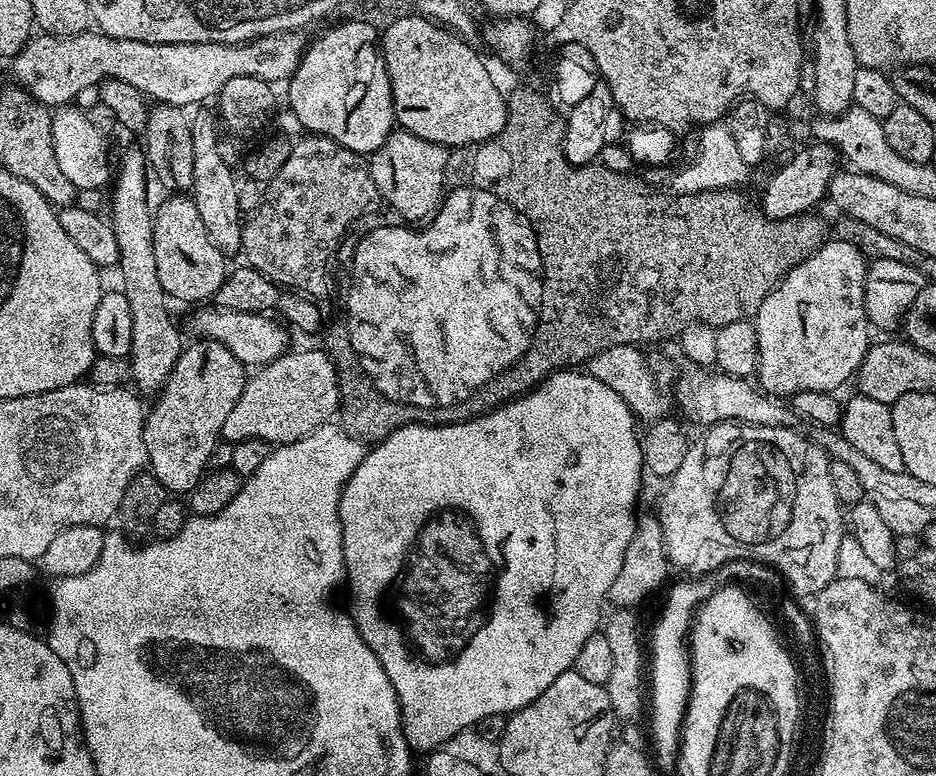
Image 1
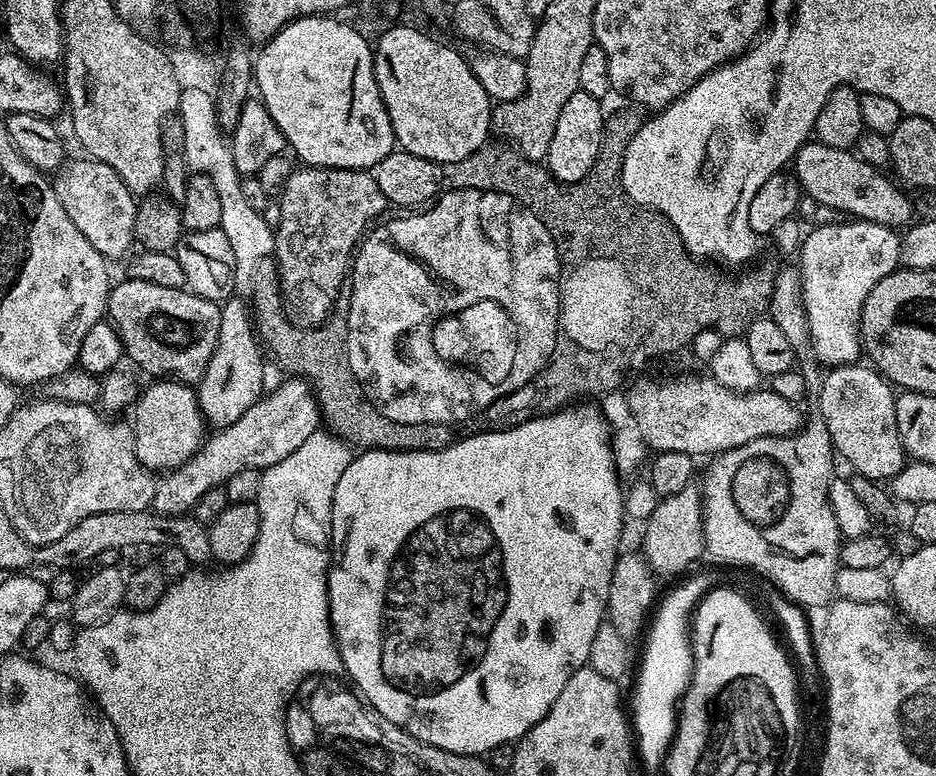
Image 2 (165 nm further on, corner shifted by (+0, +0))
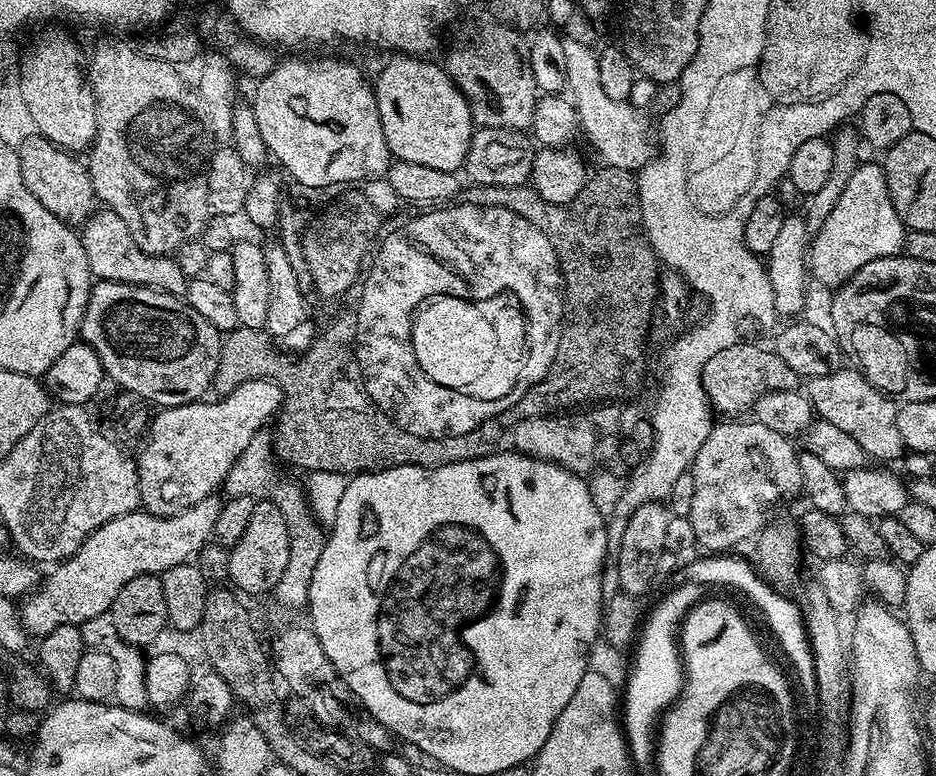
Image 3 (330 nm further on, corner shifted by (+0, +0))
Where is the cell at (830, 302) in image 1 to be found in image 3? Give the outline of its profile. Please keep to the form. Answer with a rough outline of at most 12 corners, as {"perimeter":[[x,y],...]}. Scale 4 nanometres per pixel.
{"perimeter":[[861,162],[810,240],[828,290],[898,256],[906,229],[879,163]]}

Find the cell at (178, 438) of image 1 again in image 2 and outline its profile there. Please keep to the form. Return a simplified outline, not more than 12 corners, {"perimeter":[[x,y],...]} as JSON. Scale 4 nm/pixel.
{"perimeter":[[243,299],[220,309],[198,385],[219,430],[265,395],[266,356]]}

